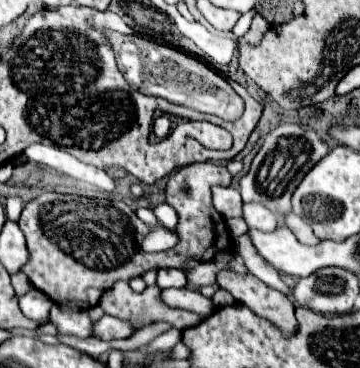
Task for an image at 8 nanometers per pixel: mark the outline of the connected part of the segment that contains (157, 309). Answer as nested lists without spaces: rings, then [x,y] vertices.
[[[119,281],[109,291],[103,293],[99,307],[107,315],[133,321],[137,327],[143,327],[155,321],[167,321],[173,327],[179,327],[179,331],[183,331],[203,321],[201,315],[167,307],[159,295],[161,295],[161,289],[157,285],[147,287],[143,293],[135,293],[125,281]]]

